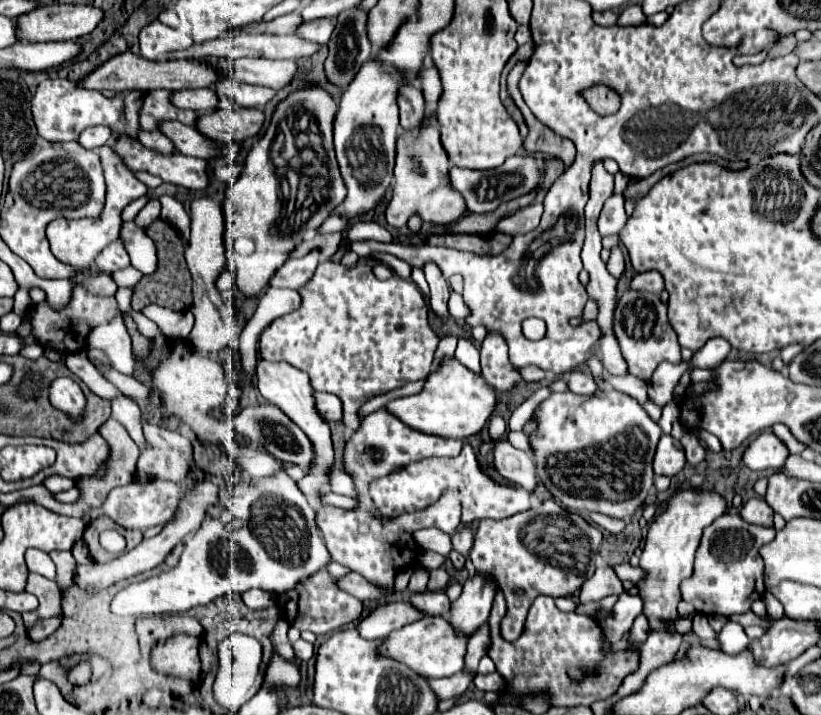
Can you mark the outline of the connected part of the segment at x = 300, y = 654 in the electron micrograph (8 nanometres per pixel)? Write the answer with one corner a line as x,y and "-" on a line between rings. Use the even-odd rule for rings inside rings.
305,640
293,642
293,650
295,650
295,656
297,656
299,660
305,660
305,662
315,654
313,644
309,644
309,642
305,642

